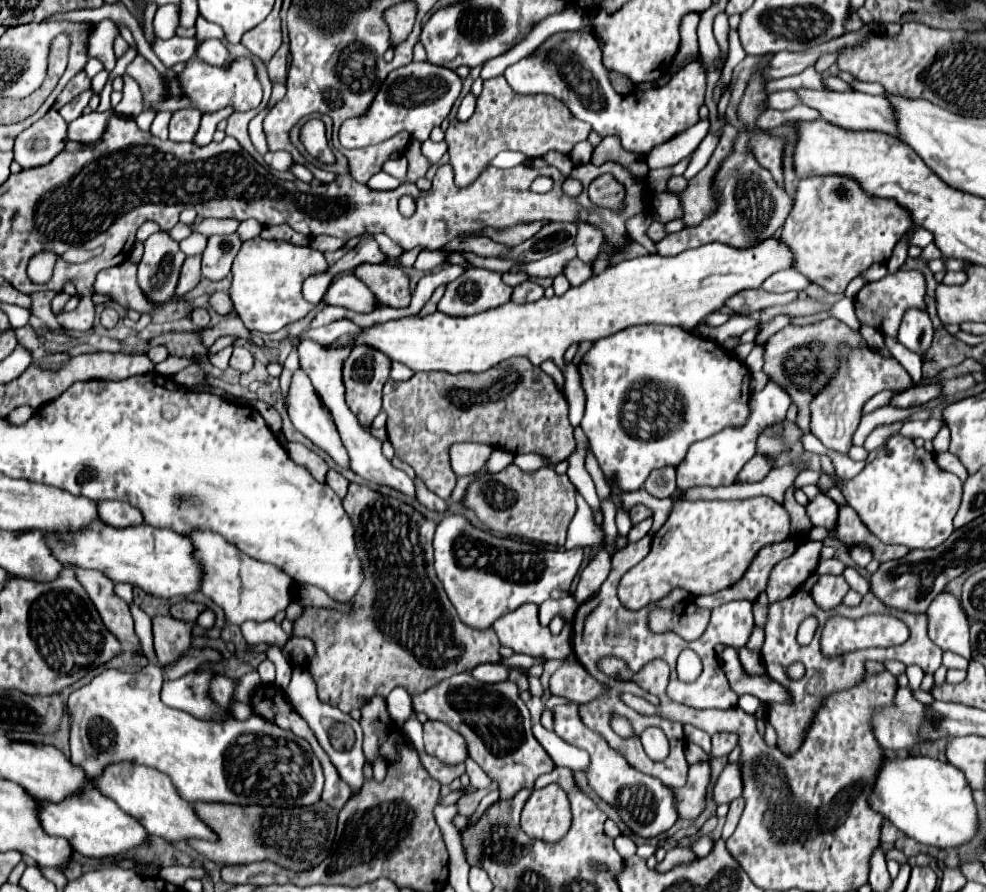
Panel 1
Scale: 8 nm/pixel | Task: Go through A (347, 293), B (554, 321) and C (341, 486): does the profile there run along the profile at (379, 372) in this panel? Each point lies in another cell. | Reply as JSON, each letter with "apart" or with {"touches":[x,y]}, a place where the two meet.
{"A":"apart","B":{"touches":[376,350]},"C":"apart"}

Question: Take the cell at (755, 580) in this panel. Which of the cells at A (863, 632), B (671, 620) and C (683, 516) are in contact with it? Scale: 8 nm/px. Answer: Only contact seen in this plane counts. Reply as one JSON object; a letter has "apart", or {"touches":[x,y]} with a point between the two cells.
{"A":"apart","B":{"touches":[698,605]},"C":{"touches":[745,572]}}

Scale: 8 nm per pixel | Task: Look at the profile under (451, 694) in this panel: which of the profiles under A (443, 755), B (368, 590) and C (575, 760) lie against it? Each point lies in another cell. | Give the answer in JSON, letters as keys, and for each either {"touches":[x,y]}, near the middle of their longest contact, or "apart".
{"A":{"touches":[454,730]},"B":{"touches":[440,682]},"C":{"touches":[541,746]}}

